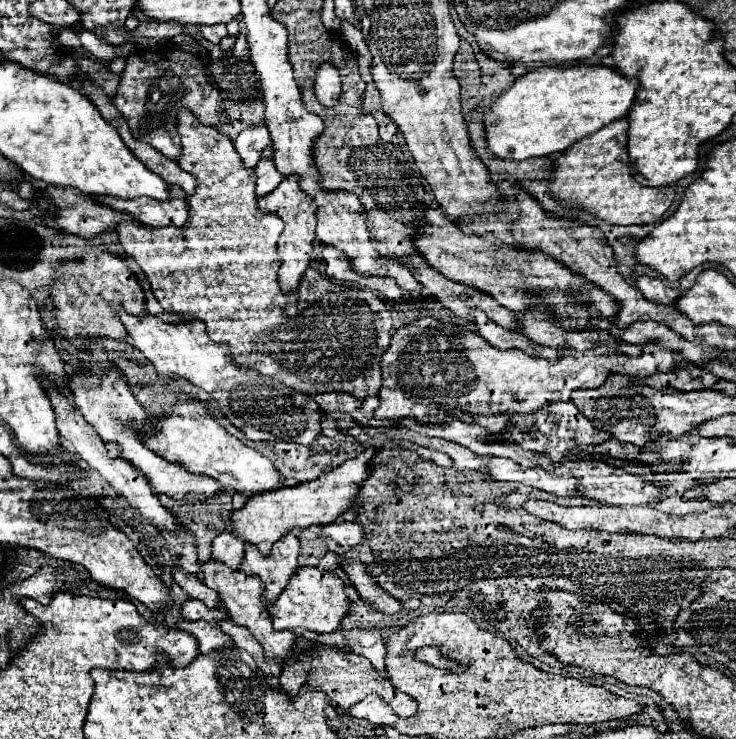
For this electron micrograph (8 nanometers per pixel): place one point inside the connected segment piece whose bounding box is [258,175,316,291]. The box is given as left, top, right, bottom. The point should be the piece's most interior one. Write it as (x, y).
(296, 244)

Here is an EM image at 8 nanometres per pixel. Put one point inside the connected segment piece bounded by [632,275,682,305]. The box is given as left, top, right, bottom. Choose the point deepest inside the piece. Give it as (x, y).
(653, 289)

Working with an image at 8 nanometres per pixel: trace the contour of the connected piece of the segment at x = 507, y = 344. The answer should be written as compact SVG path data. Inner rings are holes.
M472 309L470 315L472 315L474 325L478 327L478 333L480 333L492 347L496 347L496 349L516 347L516 349L534 353L534 343L532 343L528 337L524 337L522 333L518 333L518 331L508 331L508 329L496 325L496 323L490 321L490 319L486 317L486 313L480 311L480 309Z

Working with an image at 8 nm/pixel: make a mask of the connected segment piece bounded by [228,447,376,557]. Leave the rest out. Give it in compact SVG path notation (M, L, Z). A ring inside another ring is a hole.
M368 447L358 457L348 459L340 467L326 471L318 479L306 481L298 487L284 487L284 489L252 495L242 509L230 513L228 523L232 527L232 533L238 539L258 547L258 551L268 557L272 553L272 545L284 535L294 533L298 529L306 529L310 525L332 523L340 513L344 513L350 507L352 497L356 495L362 481L368 477L368 463L372 461L374 451L376 451L374 447Z

